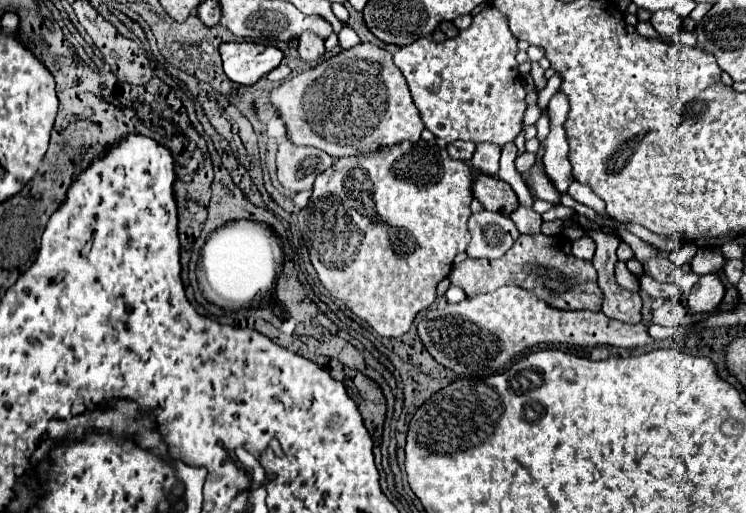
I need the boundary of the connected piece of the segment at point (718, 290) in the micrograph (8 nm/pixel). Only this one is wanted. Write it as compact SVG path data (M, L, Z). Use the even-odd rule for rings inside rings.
M702 275L688 295L688 307L694 313L710 315L722 303L724 293L726 293L726 287L720 279L706 279L706 275Z

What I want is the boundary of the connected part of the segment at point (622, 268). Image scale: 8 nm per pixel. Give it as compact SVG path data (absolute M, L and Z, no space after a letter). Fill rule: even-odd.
M622 261L616 263L616 281L618 281L620 287L624 287L624 289L628 289L628 291L634 291L634 293L640 291L640 281L636 279L634 273L628 271L626 263L622 263Z

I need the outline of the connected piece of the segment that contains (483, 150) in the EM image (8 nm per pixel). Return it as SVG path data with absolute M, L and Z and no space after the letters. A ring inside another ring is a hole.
M482 143L482 145L476 145L476 153L472 155L470 163L476 171L482 171L482 173L488 173L488 175L494 175L498 171L498 163L500 163L500 153L502 149L498 149L498 145L490 145L490 143Z

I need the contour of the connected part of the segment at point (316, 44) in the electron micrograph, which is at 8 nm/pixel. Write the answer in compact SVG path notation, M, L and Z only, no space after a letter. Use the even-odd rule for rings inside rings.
M302 33L302 37L298 39L298 53L300 53L300 59L306 63L320 59L326 53L324 39L316 37L314 33Z

